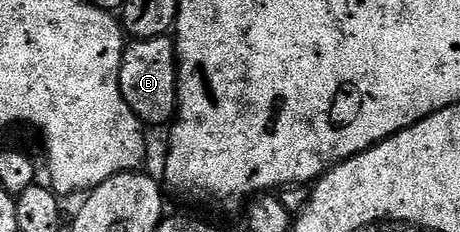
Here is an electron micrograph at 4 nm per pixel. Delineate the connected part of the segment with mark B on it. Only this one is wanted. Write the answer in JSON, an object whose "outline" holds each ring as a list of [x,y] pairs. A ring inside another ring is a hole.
{"outline":[[[169,35],[130,42],[121,58],[119,89],[123,93],[123,101],[127,101],[142,124],[164,128],[177,114],[176,42]]]}

